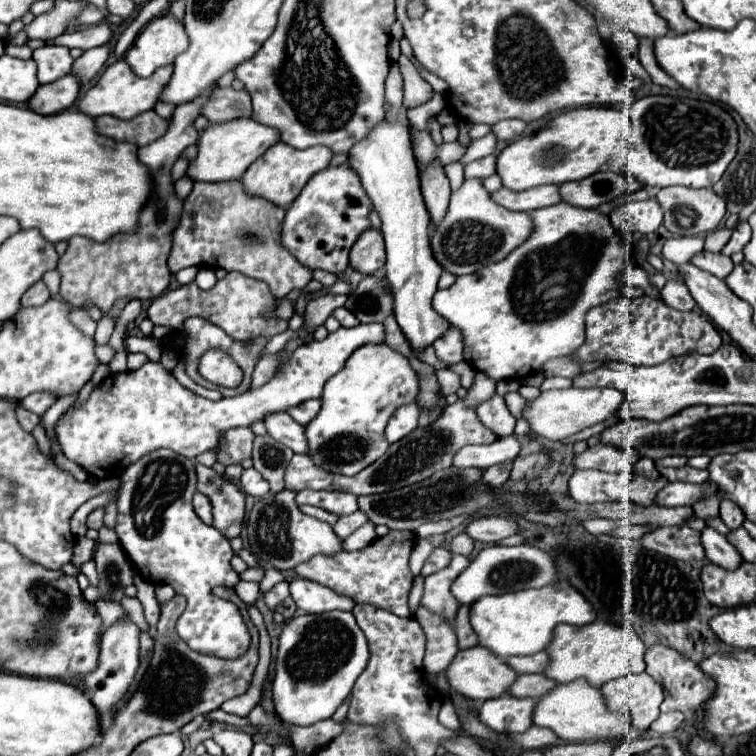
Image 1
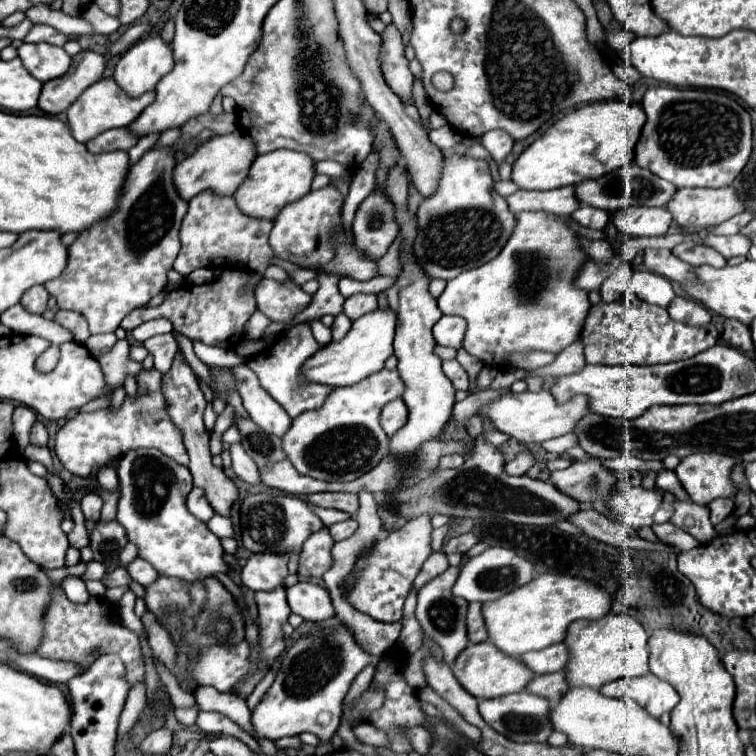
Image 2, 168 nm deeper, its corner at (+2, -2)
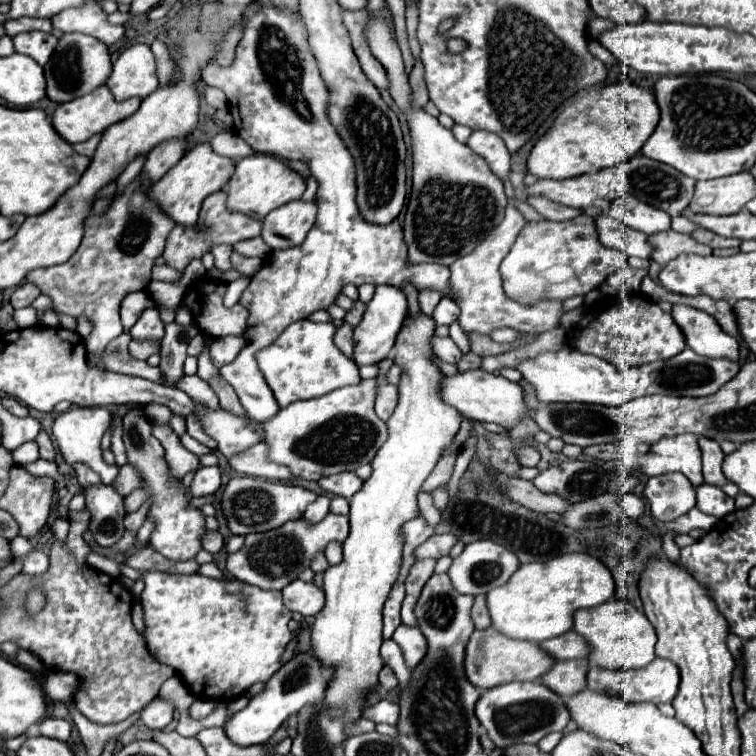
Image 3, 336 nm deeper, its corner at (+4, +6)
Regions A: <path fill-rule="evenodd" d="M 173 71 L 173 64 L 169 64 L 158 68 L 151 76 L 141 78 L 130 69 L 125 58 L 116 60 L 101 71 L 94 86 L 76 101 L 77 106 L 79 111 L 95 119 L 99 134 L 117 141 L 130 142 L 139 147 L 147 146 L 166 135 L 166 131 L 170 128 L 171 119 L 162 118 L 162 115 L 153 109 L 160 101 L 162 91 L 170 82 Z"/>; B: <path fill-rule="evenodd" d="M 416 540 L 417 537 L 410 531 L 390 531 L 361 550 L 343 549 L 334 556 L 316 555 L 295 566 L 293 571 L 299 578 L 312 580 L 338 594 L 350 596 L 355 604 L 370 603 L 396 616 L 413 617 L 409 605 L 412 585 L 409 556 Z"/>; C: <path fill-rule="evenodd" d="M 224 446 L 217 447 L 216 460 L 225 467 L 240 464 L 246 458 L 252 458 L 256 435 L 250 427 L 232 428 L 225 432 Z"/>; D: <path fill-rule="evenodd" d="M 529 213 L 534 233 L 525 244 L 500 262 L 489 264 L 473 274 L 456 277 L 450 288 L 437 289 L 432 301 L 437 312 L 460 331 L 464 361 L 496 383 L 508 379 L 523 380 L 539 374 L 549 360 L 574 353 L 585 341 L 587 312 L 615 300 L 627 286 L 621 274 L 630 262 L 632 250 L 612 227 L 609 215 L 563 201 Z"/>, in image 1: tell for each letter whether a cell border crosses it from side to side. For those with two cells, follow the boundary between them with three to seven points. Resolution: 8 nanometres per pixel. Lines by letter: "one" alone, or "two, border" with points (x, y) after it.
A: two, border (152, 109), (142, 111), (128, 119), (111, 114), (102, 114), (95, 119)
B: one
C: one
D: one

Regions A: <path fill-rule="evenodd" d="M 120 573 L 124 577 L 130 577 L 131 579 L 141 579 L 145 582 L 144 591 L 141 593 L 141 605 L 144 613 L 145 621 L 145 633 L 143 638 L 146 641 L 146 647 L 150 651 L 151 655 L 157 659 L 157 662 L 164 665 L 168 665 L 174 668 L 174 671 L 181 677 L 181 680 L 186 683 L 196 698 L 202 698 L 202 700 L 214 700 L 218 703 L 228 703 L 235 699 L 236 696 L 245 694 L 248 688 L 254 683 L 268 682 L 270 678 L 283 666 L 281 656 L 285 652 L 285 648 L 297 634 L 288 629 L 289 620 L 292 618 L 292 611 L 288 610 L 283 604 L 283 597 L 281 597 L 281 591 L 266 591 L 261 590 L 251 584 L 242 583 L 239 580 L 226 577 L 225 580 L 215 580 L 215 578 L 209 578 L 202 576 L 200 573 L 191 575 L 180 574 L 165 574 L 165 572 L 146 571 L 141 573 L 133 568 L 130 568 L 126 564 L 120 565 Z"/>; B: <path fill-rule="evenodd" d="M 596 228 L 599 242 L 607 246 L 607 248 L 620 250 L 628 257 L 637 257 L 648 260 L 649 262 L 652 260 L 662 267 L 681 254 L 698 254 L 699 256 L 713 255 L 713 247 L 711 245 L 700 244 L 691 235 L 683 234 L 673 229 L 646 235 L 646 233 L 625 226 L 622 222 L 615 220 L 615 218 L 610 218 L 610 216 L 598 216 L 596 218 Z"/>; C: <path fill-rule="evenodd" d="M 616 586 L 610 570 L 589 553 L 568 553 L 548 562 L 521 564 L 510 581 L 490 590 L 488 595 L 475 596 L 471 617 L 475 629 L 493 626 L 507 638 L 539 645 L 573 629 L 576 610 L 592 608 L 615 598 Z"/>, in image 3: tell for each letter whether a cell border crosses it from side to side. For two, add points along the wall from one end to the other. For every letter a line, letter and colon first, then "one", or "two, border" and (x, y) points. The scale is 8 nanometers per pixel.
A: one
B: two, border (649, 235), (648, 240), (654, 247), (651, 259)
C: two, border (487, 595), (486, 606), (491, 625)

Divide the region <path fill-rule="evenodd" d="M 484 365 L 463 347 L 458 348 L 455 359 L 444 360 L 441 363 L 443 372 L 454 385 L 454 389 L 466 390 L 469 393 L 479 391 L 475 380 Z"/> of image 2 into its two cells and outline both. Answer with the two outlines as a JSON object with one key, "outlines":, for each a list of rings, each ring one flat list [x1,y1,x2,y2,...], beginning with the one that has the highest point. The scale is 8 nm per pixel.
{"outlines":[[[463,347,458,348,455,360,458,360,458,363,461,364,461,366,463,366,463,368,466,369,466,373,468,373,469,393,479,391,475,380,476,377,478,377,478,373,480,373,480,370,482,370,485,364,480,362,478,358,475,358,475,356,472,356,472,354,467,352,467,350]],[[448,359,441,363,444,374,454,385,454,389,469,391,469,377,466,369,458,363,458,360]]]}

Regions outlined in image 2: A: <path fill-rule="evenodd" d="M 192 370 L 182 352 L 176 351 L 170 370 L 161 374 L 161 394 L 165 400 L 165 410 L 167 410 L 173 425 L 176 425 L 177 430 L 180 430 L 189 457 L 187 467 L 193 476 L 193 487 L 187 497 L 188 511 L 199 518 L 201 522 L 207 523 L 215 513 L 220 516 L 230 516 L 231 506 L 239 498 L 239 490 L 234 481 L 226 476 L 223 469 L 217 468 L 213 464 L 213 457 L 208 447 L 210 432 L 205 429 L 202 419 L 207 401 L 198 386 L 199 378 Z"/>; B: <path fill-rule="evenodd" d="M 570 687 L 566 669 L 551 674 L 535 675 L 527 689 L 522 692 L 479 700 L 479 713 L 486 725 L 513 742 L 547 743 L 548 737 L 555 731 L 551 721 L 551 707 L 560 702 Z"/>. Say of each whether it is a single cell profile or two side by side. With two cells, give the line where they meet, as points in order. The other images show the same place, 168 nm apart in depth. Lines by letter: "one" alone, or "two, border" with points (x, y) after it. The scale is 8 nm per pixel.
A: two, border (193, 486), (197, 485), (203, 489), (207, 501), (215, 512)
B: two, border (526, 689), (541, 695), (552, 705)

